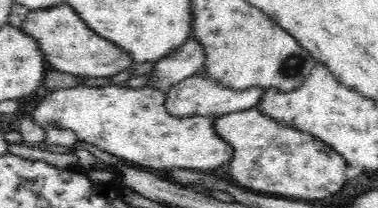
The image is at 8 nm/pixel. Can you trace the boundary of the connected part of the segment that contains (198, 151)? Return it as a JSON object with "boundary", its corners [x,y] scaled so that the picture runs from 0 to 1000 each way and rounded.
{"boundary":[[[246,399],[241,409],[212,409],[180,428],[153,428],[111,486],[79,495],[77,534],[95,601],[124,615],[185,620],[201,639],[212,678],[243,688],[307,755],[328,755],[339,774],[407,803],[407,813],[566,813],[582,803],[593,774],[614,764],[611,697],[603,697],[577,644],[566,635],[566,582],[577,553],[519,553],[519,563],[460,563],[442,538],[437,486],[442,442],[405,418],[347,423],[328,413],[278,409]]]}

